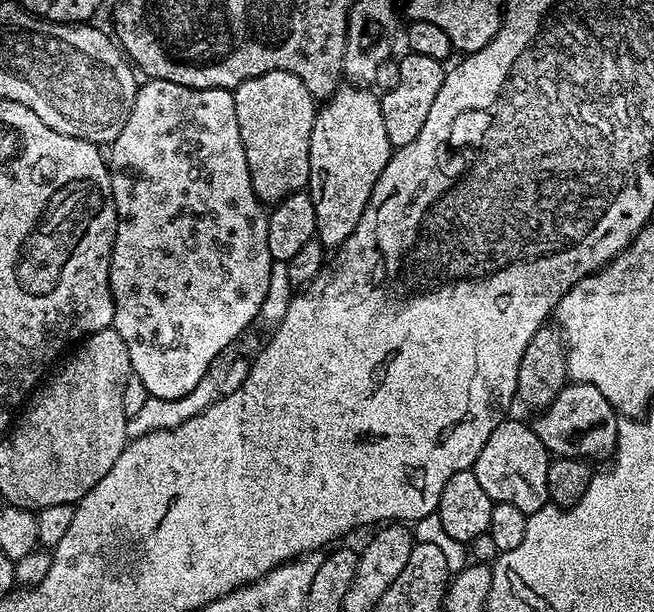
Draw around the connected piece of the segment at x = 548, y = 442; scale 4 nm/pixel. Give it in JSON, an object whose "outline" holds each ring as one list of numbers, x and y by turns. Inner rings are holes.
{"outline":[[565,383,564,388,539,413,531,425,538,434,542,446,553,457,565,456,571,460,607,461,615,453,618,438,618,413,610,406,608,399,598,390,598,386,589,384]]}

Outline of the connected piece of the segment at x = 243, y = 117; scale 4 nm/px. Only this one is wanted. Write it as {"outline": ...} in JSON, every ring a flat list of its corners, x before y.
{"outline":[[274,70,242,82,234,89,232,97,238,130,242,134,242,146,246,150,250,182,253,183,254,194,260,203,275,206,290,194,307,189,310,174,310,130,318,111,317,101,312,99,310,90,306,90,304,83,294,74]]}

